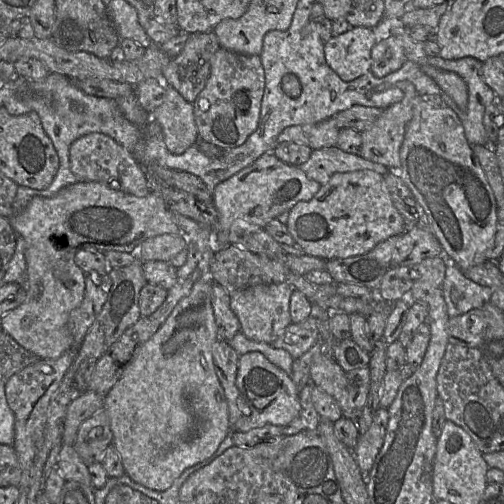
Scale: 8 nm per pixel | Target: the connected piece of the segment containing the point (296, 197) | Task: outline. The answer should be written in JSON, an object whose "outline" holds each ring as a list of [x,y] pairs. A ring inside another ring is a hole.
{"outline":[[[266,153],[229,179],[219,183],[212,194],[218,212],[215,224],[215,246],[232,245],[230,233],[264,229],[273,219],[286,214],[300,201],[311,200],[321,184],[309,179],[297,166],[286,164],[273,153]]]}

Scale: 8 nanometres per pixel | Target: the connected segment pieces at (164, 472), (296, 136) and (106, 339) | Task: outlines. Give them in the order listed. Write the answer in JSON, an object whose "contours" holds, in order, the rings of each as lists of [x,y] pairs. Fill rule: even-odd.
{"contours":[[[[210,273],[204,274],[193,285],[189,295],[182,298],[175,306],[167,320],[158,328],[156,333],[134,352],[130,361],[125,365],[119,379],[104,397],[104,409],[108,415],[110,429],[113,433],[112,444],[120,456],[125,473],[135,482],[149,489],[164,491],[171,487],[173,482],[189,467],[210,458],[219,448],[222,441],[231,433],[229,424],[228,403],[223,387],[216,374],[213,358],[213,345],[219,339],[219,330],[215,322],[212,306],[212,286],[214,284]]],[[[327,120],[285,128],[278,136],[278,143],[294,142],[304,144],[313,150],[336,146],[339,129],[334,120]]],[[[136,259],[124,267],[107,268],[112,281],[107,300],[87,331],[70,367],[79,366],[87,358],[99,359],[127,328],[142,317],[139,308],[139,295],[141,289],[148,283],[143,272],[143,262]]]]}

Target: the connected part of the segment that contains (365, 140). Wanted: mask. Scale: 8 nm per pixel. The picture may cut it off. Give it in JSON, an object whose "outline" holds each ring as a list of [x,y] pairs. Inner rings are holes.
{"outline":[[[406,81],[403,84],[406,93],[403,100],[384,109],[381,116],[361,132],[360,156],[382,164],[390,171],[400,168],[400,148],[413,115],[415,100],[419,97],[412,83]]]}

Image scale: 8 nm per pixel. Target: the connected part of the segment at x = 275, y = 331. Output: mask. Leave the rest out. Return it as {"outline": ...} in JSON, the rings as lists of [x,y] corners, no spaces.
{"outline":[[[286,281],[277,284],[258,284],[230,294],[230,307],[240,322],[240,332],[250,340],[271,344],[292,323],[290,298],[294,288]]]}

